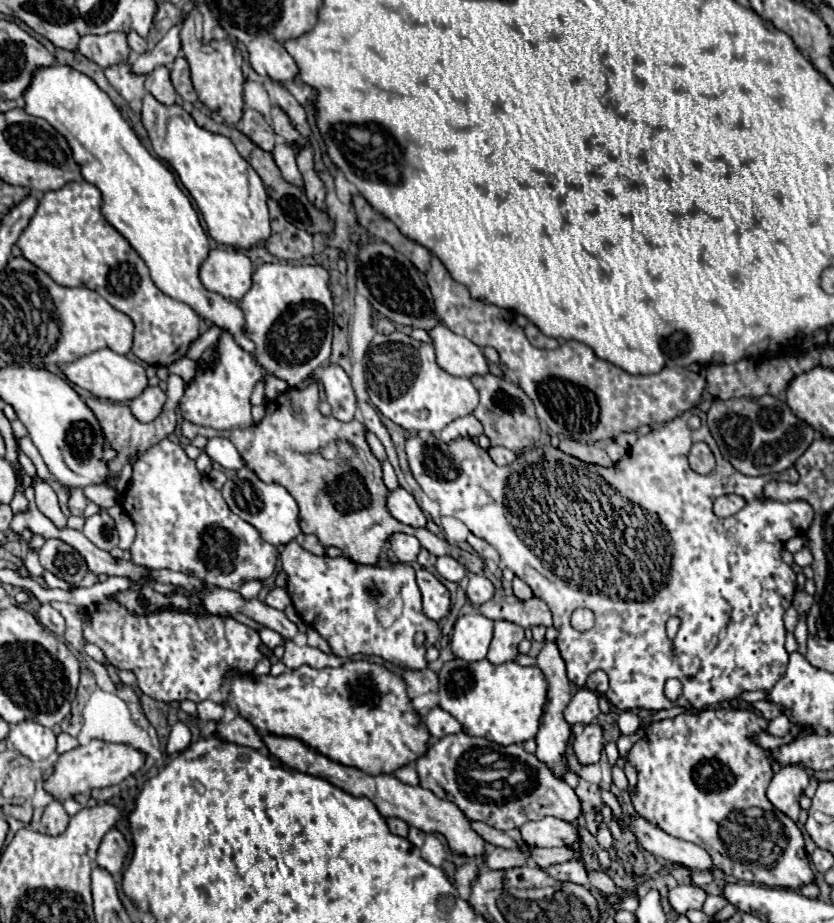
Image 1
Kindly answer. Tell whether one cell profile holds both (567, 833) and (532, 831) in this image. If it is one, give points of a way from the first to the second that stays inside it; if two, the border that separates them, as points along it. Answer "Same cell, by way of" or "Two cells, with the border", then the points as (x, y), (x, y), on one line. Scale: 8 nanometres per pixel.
Same cell, by way of (548, 833)

